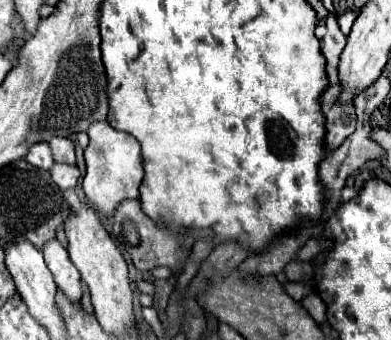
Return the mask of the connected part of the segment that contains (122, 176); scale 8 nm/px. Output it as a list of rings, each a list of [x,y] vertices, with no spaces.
[[[109,123],[91,125],[87,135],[89,135],[89,145],[85,149],[87,173],[83,179],[83,189],[85,189],[87,201],[97,211],[111,217],[123,199],[137,199],[139,197],[139,185],[145,177],[141,145],[133,135],[111,129]]]

